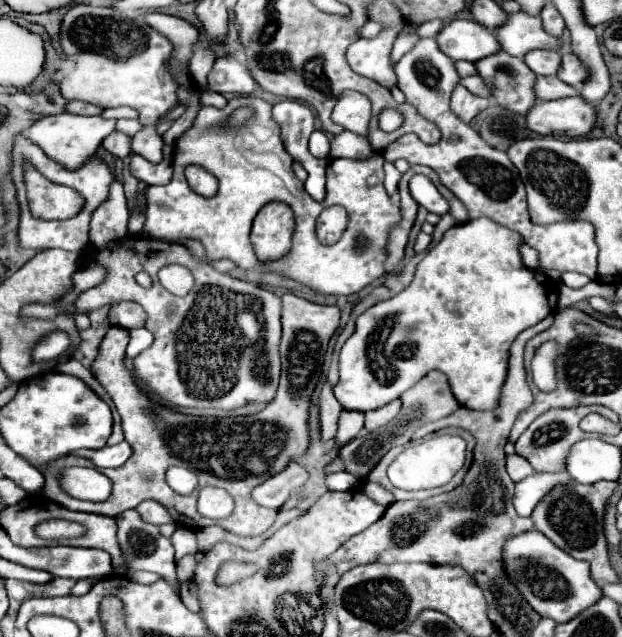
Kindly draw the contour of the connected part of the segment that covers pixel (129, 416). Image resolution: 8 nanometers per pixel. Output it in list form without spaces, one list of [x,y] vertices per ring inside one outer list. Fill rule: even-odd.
[[[284,294],[282,296],[282,342],[280,342],[280,356],[282,356],[282,378],[280,378],[280,384],[284,384],[284,394],[276,396],[262,412],[258,414],[252,414],[252,416],[238,416],[238,418],[224,418],[224,420],[214,420],[212,422],[200,422],[200,416],[190,416],[190,414],[180,414],[176,410],[170,410],[166,406],[160,406],[158,402],[150,400],[146,392],[142,392],[132,376],[132,372],[126,368],[124,360],[126,360],[126,347],[129,342],[128,330],[120,328],[118,326],[110,326],[106,336],[102,338],[100,342],[100,348],[98,348],[98,356],[94,360],[94,376],[96,380],[104,386],[104,390],[110,394],[112,402],[116,404],[116,410],[122,418],[122,428],[124,428],[124,436],[126,436],[126,442],[132,446],[132,456],[128,458],[128,462],[120,468],[107,468],[101,469],[100,472],[105,474],[112,481],[112,492],[110,498],[106,502],[89,502],[84,500],[78,500],[78,498],[72,498],[70,494],[66,494],[62,490],[59,482],[62,470],[70,468],[70,466],[86,466],[88,468],[96,468],[91,460],[88,458],[82,458],[82,456],[64,456],[58,460],[52,462],[46,467],[44,472],[44,478],[46,478],[46,486],[44,486],[44,494],[50,498],[50,500],[62,504],[64,508],[68,510],[78,510],[78,512],[88,512],[94,514],[104,514],[104,516],[116,516],[124,510],[130,510],[130,508],[136,508],[140,502],[144,500],[156,500],[160,502],[164,508],[168,508],[168,512],[174,510],[174,520],[186,528],[204,528],[204,526],[210,526],[210,524],[216,524],[216,526],[222,526],[224,530],[232,532],[232,534],[238,534],[238,536],[260,536],[264,534],[272,524],[274,524],[274,518],[276,514],[270,512],[266,514],[268,510],[258,506],[252,498],[250,498],[250,492],[252,488],[256,488],[258,484],[262,484],[268,476],[276,474],[276,472],[282,472],[284,466],[290,462],[290,460],[296,460],[300,456],[306,454],[308,450],[308,404],[310,404],[310,394],[322,374],[322,364],[324,364],[324,352],[328,348],[328,340],[330,336],[334,334],[334,330],[338,328],[340,324],[340,310],[338,306],[322,306],[322,304],[314,304],[314,302],[308,302],[300,296],[294,296],[294,294]],[[170,466],[186,466],[186,468],[192,468],[196,470],[198,474],[198,484],[200,486],[222,486],[226,488],[234,500],[236,500],[236,508],[232,512],[232,516],[228,516],[228,520],[208,520],[204,518],[202,514],[198,514],[196,510],[196,500],[198,500],[198,492],[192,492],[188,496],[180,496],[176,494],[164,480],[164,474]]]

